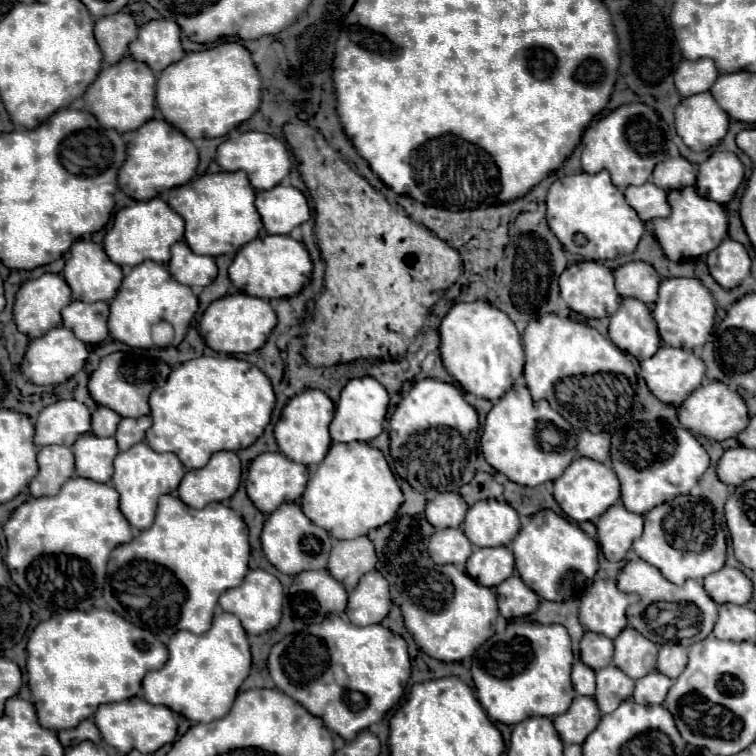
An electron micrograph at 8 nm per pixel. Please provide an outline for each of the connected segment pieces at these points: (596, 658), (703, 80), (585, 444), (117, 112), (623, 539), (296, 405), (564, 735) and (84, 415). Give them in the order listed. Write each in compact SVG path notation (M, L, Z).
M586 632L580 642L580 658L592 670L600 670L612 662L612 640L596 632Z
M682 60L676 74L674 74L674 84L680 92L680 96L692 96L710 90L710 86L716 82L718 70L712 60Z
M582 430L578 434L578 452L590 460L606 462L610 456L610 434L592 434L588 430Z
M130 56L122 58L114 66L106 66L100 70L96 80L84 92L86 112L90 112L100 126L112 128L120 134L140 128L140 124L148 122L154 114L154 92L156 92L156 76L154 72Z
M616 502L608 508L598 524L598 544L608 562L620 562L632 548L632 542L642 534L642 516L628 512L624 504Z
M306 390L286 404L282 410L280 422L274 426L274 436L278 442L278 448L284 456L288 456L292 462L312 466L320 464L330 448L330 434L328 424L334 416L334 402L320 390Z
M576 696L574 702L572 702L572 706L568 708L568 712L564 712L564 714L560 714L560 716L554 718L554 728L558 730L558 734L560 734L560 738L562 738L564 744L582 744L586 740L586 736L598 726L600 716L602 714L596 708L596 700L594 698L590 698L590 696Z
M58 400L40 412L34 444L38 448L50 444L72 446L86 432L90 432L88 408L76 400Z

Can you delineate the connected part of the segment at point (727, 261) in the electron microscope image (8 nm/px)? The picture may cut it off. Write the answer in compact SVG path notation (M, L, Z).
M732 238L722 240L720 248L708 254L706 264L712 278L726 290L736 288L750 274L750 256L746 248Z

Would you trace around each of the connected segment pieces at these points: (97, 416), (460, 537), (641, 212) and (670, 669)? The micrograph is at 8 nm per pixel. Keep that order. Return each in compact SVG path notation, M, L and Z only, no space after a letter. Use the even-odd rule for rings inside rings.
M98 406L96 412L92 414L92 432L96 436L114 436L118 422L120 422L120 416L116 412L112 412L110 408Z
M444 528L444 530L436 530L432 534L428 552L430 552L434 564L464 566L468 556L472 554L472 544L460 528Z
M646 182L640 186L628 186L624 190L624 196L628 204L636 210L642 222L648 222L658 216L668 216L670 212L668 200L666 200L668 194L662 188L656 188L656 184L652 182Z
M662 644L657 655L656 667L668 678L680 676L684 670L684 664L688 662L686 658L686 648L681 644Z

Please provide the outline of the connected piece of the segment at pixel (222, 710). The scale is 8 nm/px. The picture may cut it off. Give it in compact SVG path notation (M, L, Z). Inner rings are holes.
M228 612L214 618L212 628L204 636L178 630L168 642L168 662L160 670L144 676L144 698L150 704L162 704L186 716L192 722L212 722L224 718L238 688L250 672L250 646L240 620Z

